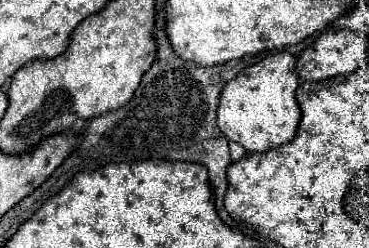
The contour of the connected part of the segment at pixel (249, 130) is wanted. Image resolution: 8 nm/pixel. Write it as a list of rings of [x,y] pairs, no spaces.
[[[278,51],[264,57],[260,63],[246,67],[232,81],[226,83],[218,105],[220,131],[240,143],[246,151],[268,151],[270,147],[288,143],[302,119],[300,105],[296,101],[296,89],[300,77],[296,73],[296,57],[288,51]]]

